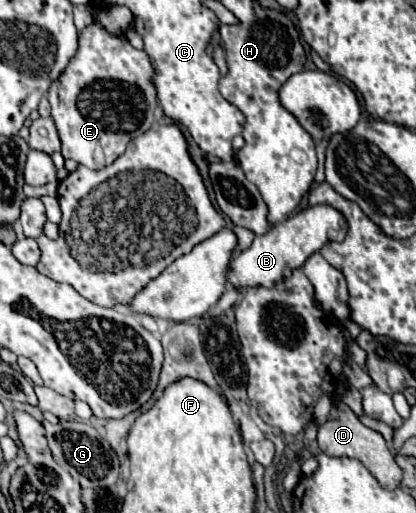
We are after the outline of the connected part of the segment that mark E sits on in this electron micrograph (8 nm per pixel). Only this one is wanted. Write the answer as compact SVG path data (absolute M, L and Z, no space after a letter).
M97 21L79 31L75 59L67 63L67 71L55 81L57 105L51 107L51 117L63 143L63 157L89 169L103 169L113 163L127 143L143 135L155 121L159 101L153 77L151 57L143 49L135 49L125 37L109 33Z

